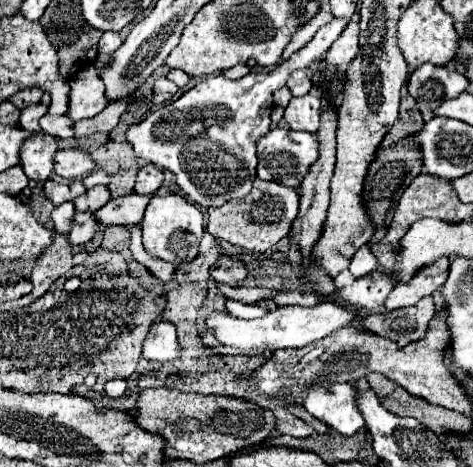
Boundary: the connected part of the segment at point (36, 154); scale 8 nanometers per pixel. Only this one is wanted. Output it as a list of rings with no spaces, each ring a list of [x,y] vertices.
[[[34,134],[32,140],[24,142],[22,168],[30,180],[46,182],[52,176],[52,156],[58,150],[56,138],[48,134]]]

